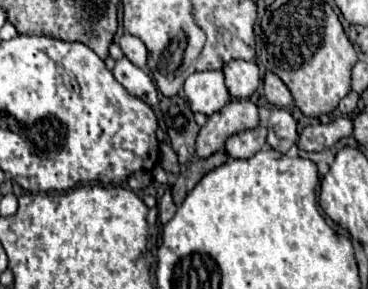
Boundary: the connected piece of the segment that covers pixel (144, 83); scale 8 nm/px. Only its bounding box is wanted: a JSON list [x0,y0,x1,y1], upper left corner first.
[114,57,158,107]

